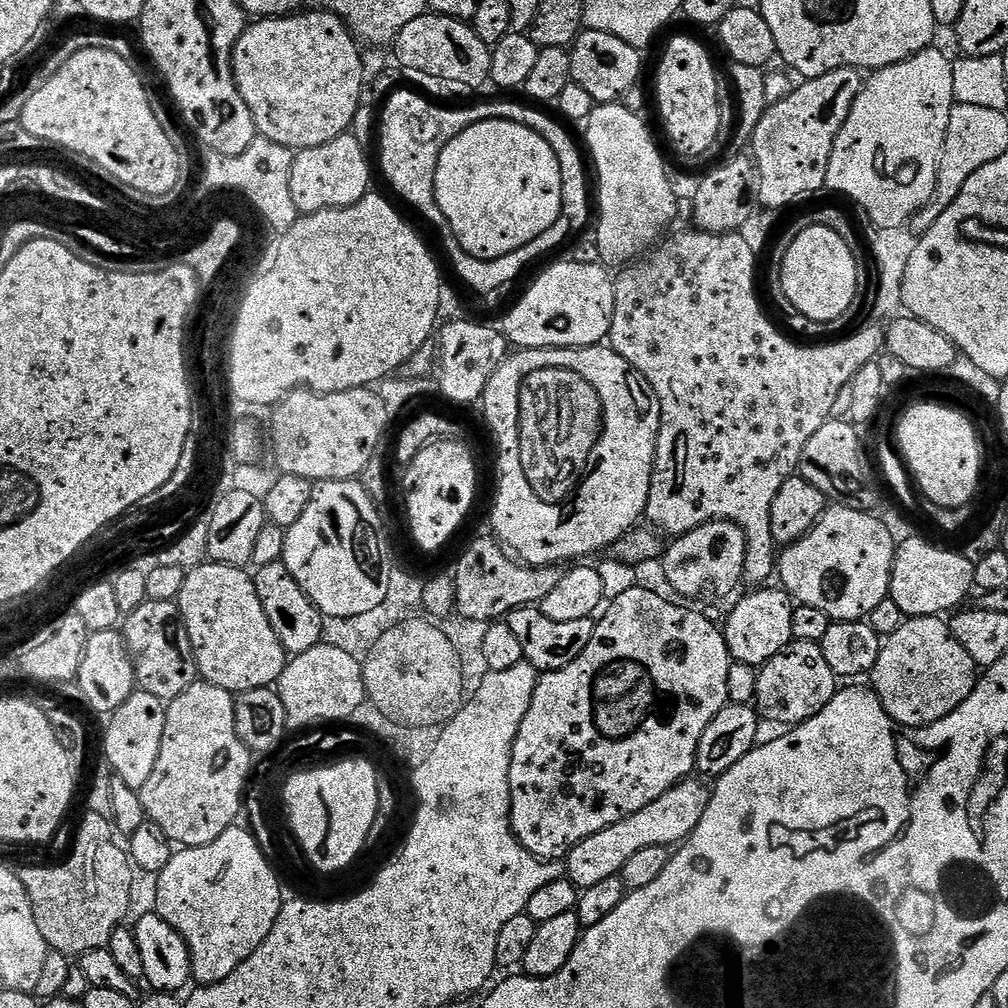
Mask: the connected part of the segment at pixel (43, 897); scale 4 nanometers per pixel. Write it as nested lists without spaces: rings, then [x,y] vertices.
[[[91,810],[85,811],[84,821],[76,832],[76,845],[72,848],[72,857],[57,868],[24,868],[18,875],[26,894],[30,898],[30,906],[34,910],[34,918],[38,922],[38,930],[42,930],[42,938],[53,953],[61,952],[64,956],[78,958],[83,952],[95,948],[107,948],[110,934],[125,923],[130,906],[130,884],[133,865],[123,847],[112,841],[114,828],[109,820],[99,817]]]

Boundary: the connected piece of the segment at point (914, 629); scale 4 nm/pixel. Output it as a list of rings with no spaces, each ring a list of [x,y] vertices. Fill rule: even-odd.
[[[918,616],[905,619],[904,625],[881,643],[870,687],[897,724],[927,728],[958,710],[976,689],[977,679],[978,665],[954,639],[951,627],[941,617]]]

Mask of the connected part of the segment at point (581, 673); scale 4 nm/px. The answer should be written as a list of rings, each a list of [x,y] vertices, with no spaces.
[[[628,588],[625,592],[618,593],[613,598],[612,605],[610,604],[611,600],[596,620],[594,638],[590,638],[590,646],[586,646],[586,650],[582,650],[582,654],[578,654],[578,658],[574,658],[570,666],[543,673],[537,679],[530,710],[526,710],[526,718],[522,718],[522,726],[512,747],[510,758],[512,833],[516,835],[517,842],[527,852],[534,854],[538,860],[564,860],[572,848],[586,838],[630,818],[630,814],[638,814],[638,810],[662,798],[662,794],[670,791],[675,784],[689,779],[696,767],[698,742],[702,742],[702,734],[706,734],[706,726],[710,726],[713,718],[730,703],[728,675],[733,661],[729,657],[723,631],[717,625],[715,628],[702,613],[691,612],[680,604],[671,604],[666,597],[659,596],[648,588]]]

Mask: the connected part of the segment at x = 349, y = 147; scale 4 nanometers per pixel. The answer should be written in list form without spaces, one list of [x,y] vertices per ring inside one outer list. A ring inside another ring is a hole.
[[[345,134],[322,146],[302,148],[295,153],[289,178],[290,193],[300,214],[325,212],[328,208],[349,208],[369,195],[372,168],[368,165],[368,156],[359,138],[352,135]]]

